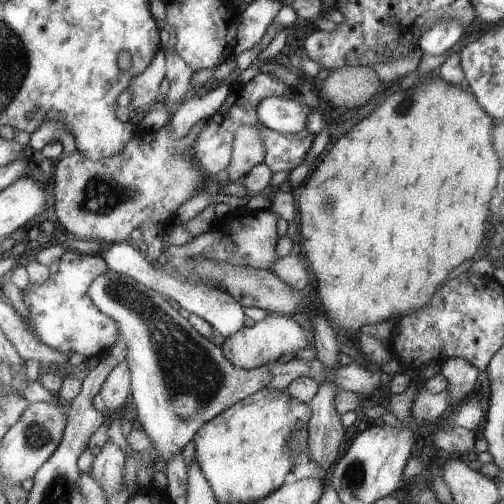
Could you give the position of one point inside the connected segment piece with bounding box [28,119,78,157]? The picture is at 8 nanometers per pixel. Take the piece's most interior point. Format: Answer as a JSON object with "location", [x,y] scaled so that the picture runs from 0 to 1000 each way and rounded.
{"location":[103,260]}

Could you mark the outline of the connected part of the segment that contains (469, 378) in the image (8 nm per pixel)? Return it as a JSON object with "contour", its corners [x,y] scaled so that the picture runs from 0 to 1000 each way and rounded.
{"contour":[[[891,710],[875,724],[875,742],[891,754],[895,774],[895,810],[919,798],[919,790],[931,790],[942,776],[950,734],[923,710]]]}

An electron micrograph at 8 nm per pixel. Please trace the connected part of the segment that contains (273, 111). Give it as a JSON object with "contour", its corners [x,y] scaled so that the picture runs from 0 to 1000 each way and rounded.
{"contour":[[[587,177],[577,183],[573,194],[558,190],[522,194],[518,206],[510,210],[518,242],[534,256],[562,266],[593,266],[609,258],[613,226],[633,220],[635,214],[595,206],[585,198],[585,190],[589,190]]]}

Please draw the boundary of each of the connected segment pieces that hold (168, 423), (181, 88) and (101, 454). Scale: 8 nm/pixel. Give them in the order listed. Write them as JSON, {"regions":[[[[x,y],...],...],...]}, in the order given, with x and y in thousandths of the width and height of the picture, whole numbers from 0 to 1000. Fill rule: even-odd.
{"regions":[[[[214,534],[208,544],[200,544],[179,569],[179,589],[192,611],[208,623],[220,627],[224,635],[236,639],[236,679],[248,675],[252,683],[252,722],[260,738],[262,788],[274,823],[274,835],[282,843],[284,855],[304,879],[308,893],[319,903],[323,915],[343,909],[347,901],[359,901],[367,885],[385,873],[391,857],[403,853],[403,845],[419,833],[427,833],[435,821],[454,813],[466,802],[480,798],[494,786],[524,774],[552,772],[571,776],[571,768],[589,750],[617,750],[633,764],[641,758],[665,758],[681,776],[716,780],[720,788],[736,798],[742,784],[748,784],[756,768],[756,738],[734,738],[712,726],[708,718],[677,726],[677,730],[653,730],[629,710],[621,714],[597,714],[587,710],[567,722],[546,718],[506,732],[482,732],[464,726],[458,714],[446,706],[438,687],[427,687],[419,673],[407,671],[395,655],[379,645],[371,631],[363,631],[335,593],[325,591],[317,581],[300,577],[296,571],[268,560],[264,552],[248,544],[236,544],[228,536]]],[[[327,97],[327,107],[331,107],[333,137],[327,153],[335,179],[319,200],[325,208],[337,208],[343,202],[359,206],[381,175],[379,151],[391,139],[379,135],[379,127],[373,127],[349,101]]],[[[210,877],[202,891],[192,895],[177,944],[200,964],[214,990],[240,972],[248,948],[248,917],[248,897],[222,877]]]]}

